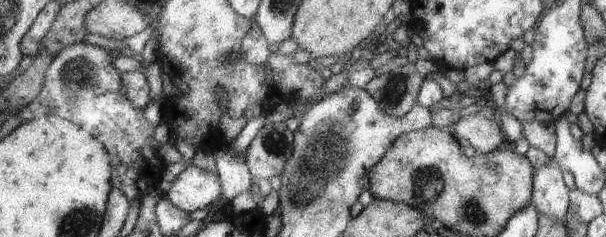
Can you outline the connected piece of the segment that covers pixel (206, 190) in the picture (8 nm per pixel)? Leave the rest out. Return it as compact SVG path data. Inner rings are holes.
M199 166L185 168L173 181L165 196L185 211L197 213L223 197L222 175L211 173Z

